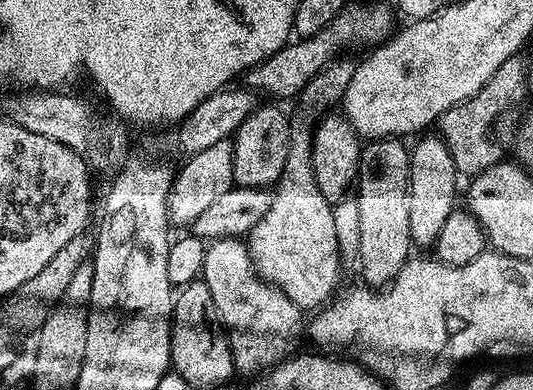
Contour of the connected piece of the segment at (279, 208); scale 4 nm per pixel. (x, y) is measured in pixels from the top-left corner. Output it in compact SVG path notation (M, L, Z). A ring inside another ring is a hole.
M342 54L336 60L328 60L303 86L298 106L289 116L289 153L283 166L283 174L277 179L275 192L281 195L281 201L273 198L270 209L259 222L255 223L247 235L249 253L257 273L273 284L295 306L303 310L320 309L330 303L337 279L343 273L341 255L337 249L335 238L335 214L330 197L319 190L313 173L313 129L317 121L330 110L342 103L347 86L351 86L351 78L357 70L357 64L348 60L348 55Z

